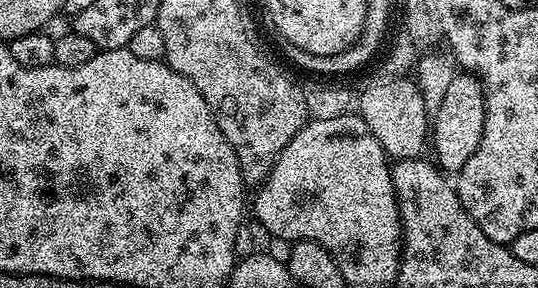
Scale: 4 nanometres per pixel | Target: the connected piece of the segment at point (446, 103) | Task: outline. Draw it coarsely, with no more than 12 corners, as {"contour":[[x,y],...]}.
{"contour":[[458,73],[433,114],[440,172],[458,173],[485,125],[483,85]]}

